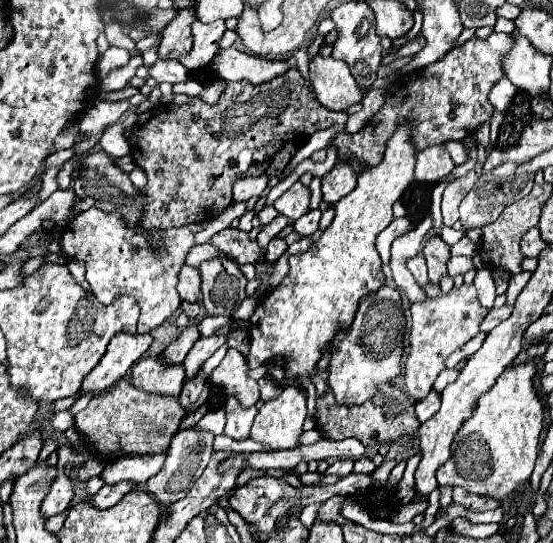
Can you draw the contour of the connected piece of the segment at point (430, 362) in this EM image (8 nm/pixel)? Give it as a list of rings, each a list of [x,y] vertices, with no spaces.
[[[463,284],[459,290],[453,288],[449,294],[441,294],[435,300],[427,298],[425,302],[411,306],[411,320],[413,320],[411,352],[405,360],[403,376],[405,376],[407,392],[415,400],[423,400],[429,394],[435,378],[439,376],[441,370],[445,370],[445,360],[455,350],[463,348],[479,332],[487,312],[489,310],[481,306],[477,300],[475,286],[467,286],[467,284]]]

